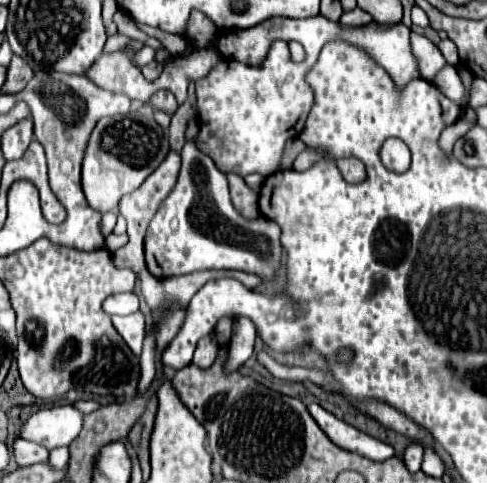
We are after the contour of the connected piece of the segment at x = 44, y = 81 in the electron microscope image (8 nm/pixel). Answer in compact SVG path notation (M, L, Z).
M44 70L36 72L30 78L30 82L20 92L20 96L22 100L26 100L32 112L34 136L46 150L50 188L68 212L68 220L64 224L50 226L48 230L42 230L40 236L50 238L52 244L86 250L86 252L102 248L102 242L104 242L102 232L100 232L102 214L88 206L88 200L80 186L80 164L82 164L84 150L96 122L102 116L126 114L130 108L130 98L126 94L116 94L116 92L98 88L84 74L78 76L78 74L44 72Z

